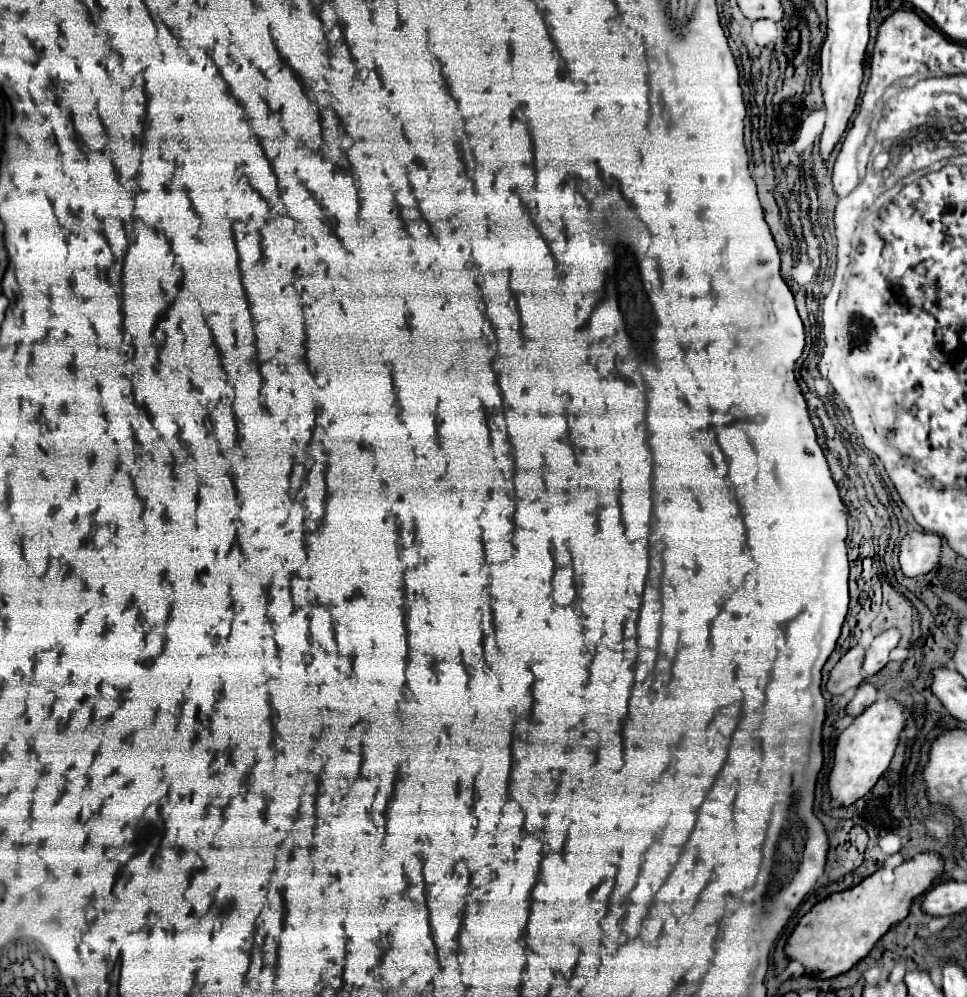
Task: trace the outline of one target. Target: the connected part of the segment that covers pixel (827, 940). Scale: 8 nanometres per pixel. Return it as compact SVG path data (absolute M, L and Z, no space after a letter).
M917 854L909 862L897 866L889 876L883 870L867 876L861 884L831 894L829 898L817 902L791 932L785 956L787 960L797 960L803 964L807 976L815 978L835 978L851 970L861 958L865 958L875 942L891 928L891 924L901 922L909 914L911 900L933 884L933 880L943 872L943 860L937 854Z

